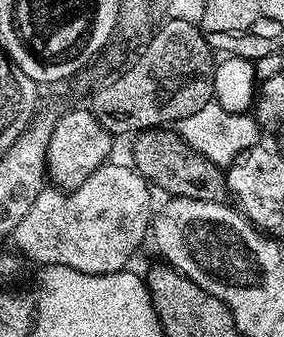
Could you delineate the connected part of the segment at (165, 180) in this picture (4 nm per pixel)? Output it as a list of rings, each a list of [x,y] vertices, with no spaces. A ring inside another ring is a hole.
[[[153,128],[149,131],[138,132],[132,138],[131,156],[133,158],[133,167],[145,178],[152,186],[157,185],[159,188],[169,192],[173,197],[189,197],[194,194],[193,187],[200,187],[195,197],[199,200],[211,200],[213,202],[222,202],[228,194],[228,187],[225,184],[224,170],[214,164],[211,160],[201,156],[185,144],[178,134],[171,134],[171,131]]]

